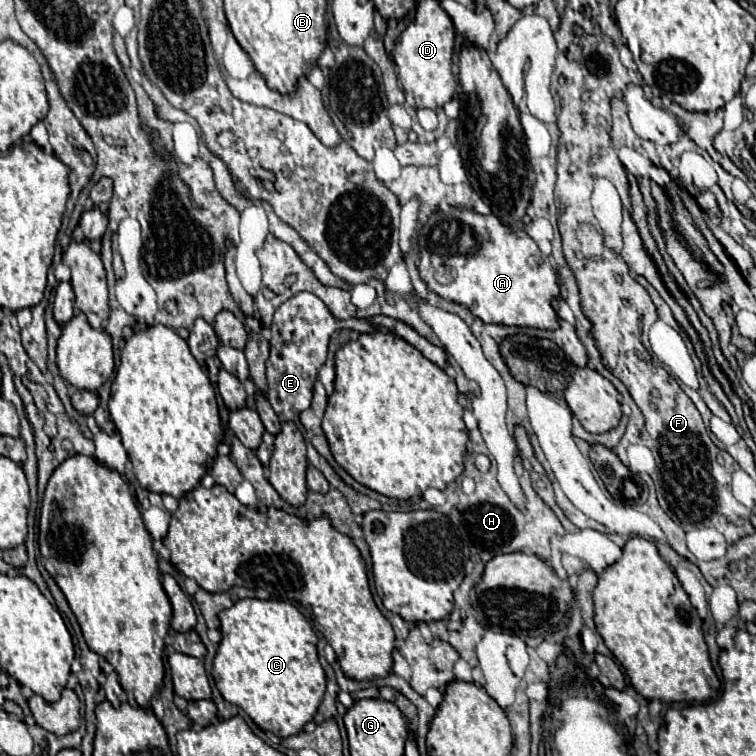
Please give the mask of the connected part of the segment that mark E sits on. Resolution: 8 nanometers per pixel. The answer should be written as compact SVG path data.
M298 293L286 303L282 303L272 321L272 339L270 339L270 359L266 361L266 377L268 377L268 403L276 411L282 423L294 421L300 411L308 409L312 401L312 385L318 379L318 369L326 361L328 339L334 331L342 327L362 329L360 333L368 333L368 321L352 319L352 321L336 321L324 303L314 293Z

